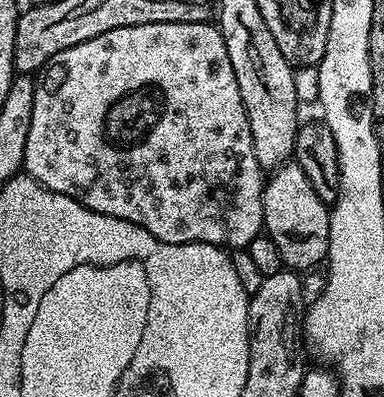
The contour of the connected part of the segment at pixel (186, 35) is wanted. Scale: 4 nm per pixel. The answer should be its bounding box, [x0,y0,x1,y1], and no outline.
[23,22,265,250]

